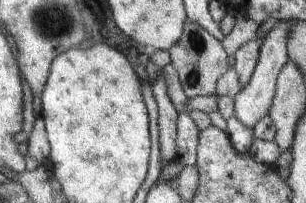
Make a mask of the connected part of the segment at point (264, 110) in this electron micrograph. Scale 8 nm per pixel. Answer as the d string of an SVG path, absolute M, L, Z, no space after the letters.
M290 21L280 22L278 27L274 27L265 36L263 41L261 41L258 63L250 81L233 97L235 116L246 127L253 129L256 122L260 121L260 118L269 115L269 109L275 96L277 77L289 60L287 56L287 35L289 34L290 27Z

